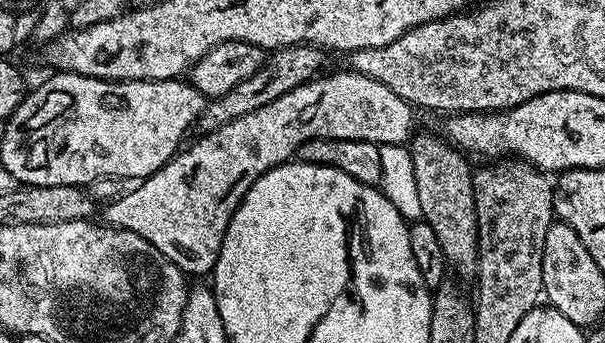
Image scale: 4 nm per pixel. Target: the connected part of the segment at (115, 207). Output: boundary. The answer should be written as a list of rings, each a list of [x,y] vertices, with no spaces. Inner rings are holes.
[[[353,71],[345,72],[330,73],[327,77],[318,75],[313,80],[296,86],[294,90],[272,99],[264,107],[248,111],[248,115],[240,115],[232,119],[232,123],[224,123],[224,127],[199,136],[195,145],[187,144],[175,153],[172,160],[160,167],[160,171],[145,178],[136,191],[111,200],[105,206],[105,224],[114,229],[132,231],[148,239],[148,243],[152,243],[152,247],[163,253],[183,274],[209,274],[220,255],[228,223],[252,183],[256,183],[256,179],[260,179],[260,175],[264,175],[269,169],[291,160],[298,148],[308,143],[308,139],[356,139],[377,146],[406,145],[411,140],[415,132],[415,110],[410,102],[396,95],[392,87],[376,83],[376,79],[368,79],[366,75]]]

